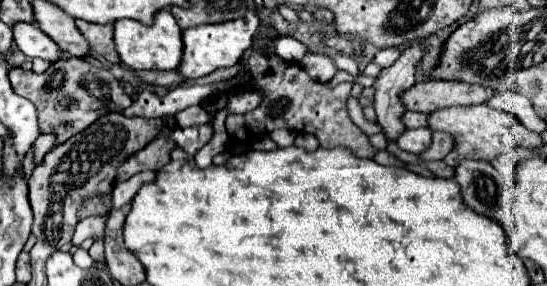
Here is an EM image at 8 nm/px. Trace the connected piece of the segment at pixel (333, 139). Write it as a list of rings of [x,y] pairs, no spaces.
[[[272,40],[260,52],[254,52],[254,48],[246,50],[244,58],[246,58],[246,66],[240,70],[238,78],[254,82],[256,88],[264,90],[264,100],[256,110],[252,110],[248,114],[228,116],[226,128],[228,128],[230,136],[234,136],[234,138],[242,136],[242,140],[244,140],[244,132],[258,136],[258,134],[270,134],[276,128],[288,128],[288,130],[302,132],[302,134],[306,134],[306,132],[314,134],[318,138],[320,146],[326,146],[326,148],[346,146],[350,150],[354,150],[356,156],[374,158],[376,148],[370,146],[370,150],[368,150],[368,136],[348,116],[346,102],[350,98],[352,84],[344,82],[338,86],[326,86],[326,84],[318,84],[318,82],[310,80],[310,76],[302,70],[302,66],[288,64],[274,54]]]

